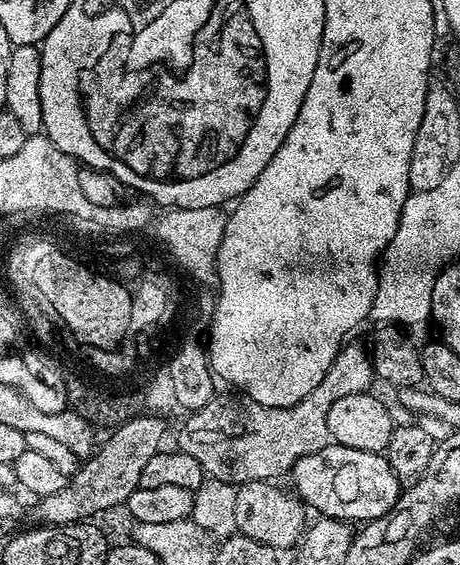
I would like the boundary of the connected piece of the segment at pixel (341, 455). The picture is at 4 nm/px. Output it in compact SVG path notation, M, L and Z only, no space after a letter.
M336 443L324 445L320 453L303 455L303 459L294 463L292 477L292 492L310 510L318 509L316 512L322 517L350 523L374 521L387 515L401 497L403 488L385 456L371 451L355 451L355 447Z

